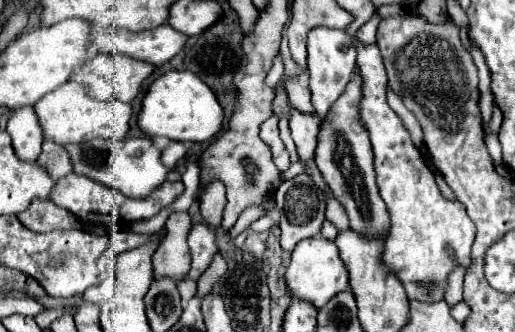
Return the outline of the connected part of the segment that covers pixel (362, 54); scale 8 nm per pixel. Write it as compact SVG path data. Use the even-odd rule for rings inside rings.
M356 40L354 46L358 52L358 66L362 76L362 98L358 102L358 116L370 134L376 184L392 220L392 230L382 250L382 264L388 272L394 272L398 276L398 280L406 288L408 298L416 298L422 302L442 300L446 290L446 276L454 268L454 264L460 264L464 268L468 268L470 264L470 248L476 234L474 222L468 218L460 202L442 198L434 182L434 172L426 166L422 154L412 144L402 120L388 106L388 80L378 46L360 46ZM446 244L452 246L456 260L448 260Z

